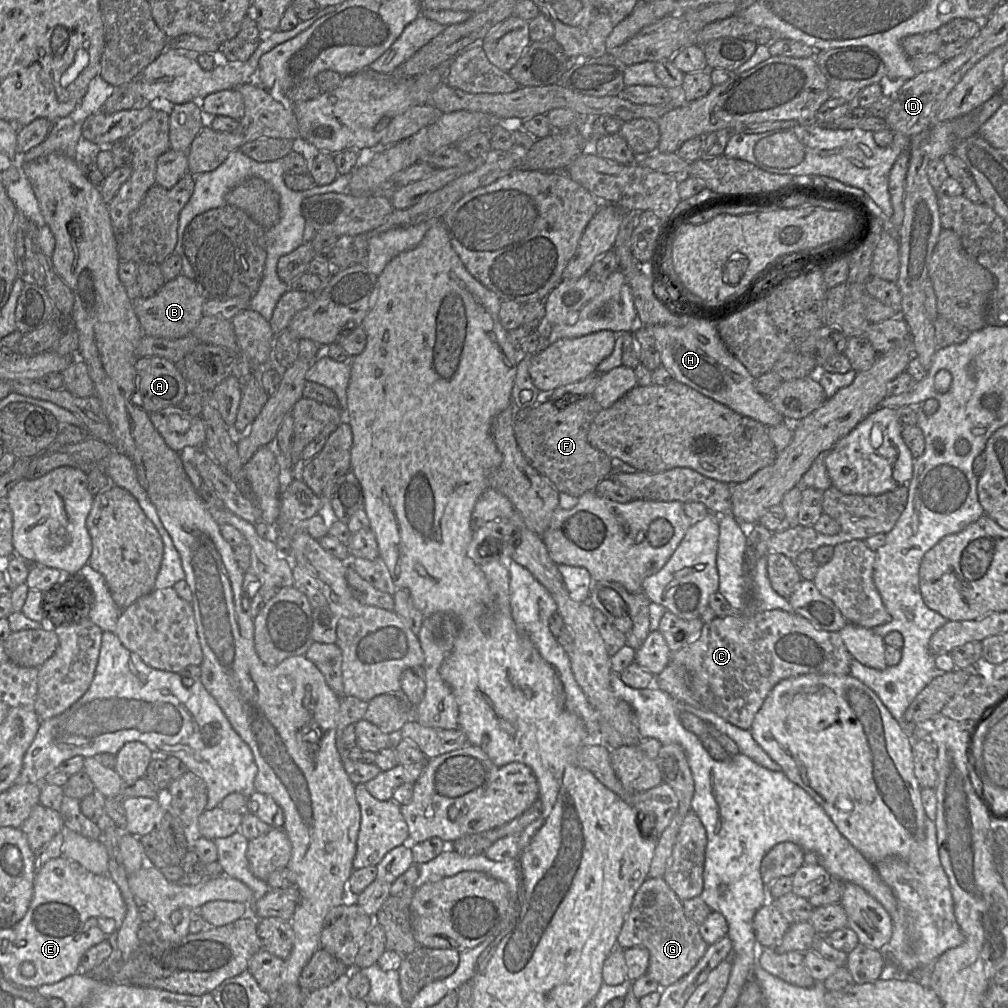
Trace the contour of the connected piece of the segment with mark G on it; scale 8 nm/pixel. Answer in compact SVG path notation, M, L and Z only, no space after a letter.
M647 878L634 895L630 911L617 938L617 947L645 947L650 954L646 975L666 988L688 974L708 948L699 926L684 914L683 904L662 878Z

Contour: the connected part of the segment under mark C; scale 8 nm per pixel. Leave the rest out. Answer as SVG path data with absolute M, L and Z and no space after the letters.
M771 609L756 613L732 611L704 623L699 637L671 655L671 662L684 667L690 688L704 709L708 709L731 724L749 730L756 713L772 688L780 681L804 674L850 674L853 657L838 632L814 627L797 613Z

